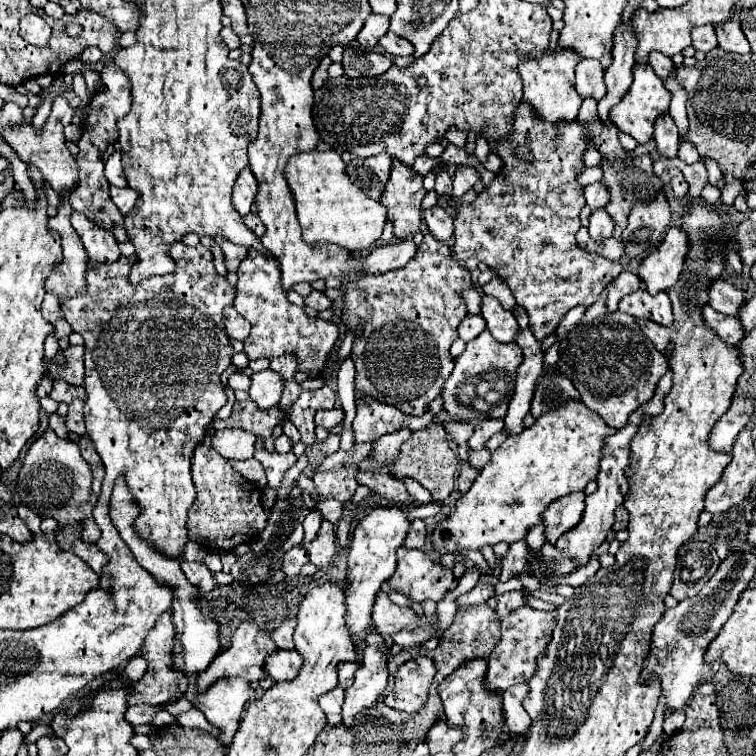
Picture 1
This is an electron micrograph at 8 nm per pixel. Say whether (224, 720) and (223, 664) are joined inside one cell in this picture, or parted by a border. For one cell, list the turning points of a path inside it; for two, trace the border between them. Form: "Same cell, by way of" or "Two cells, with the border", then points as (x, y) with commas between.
Two cells, with the border (197, 695), (204, 694), (207, 690), (209, 690), (211, 686), (215, 685), (215, 682), (218, 682), (219, 680), (243, 679), (249, 683)

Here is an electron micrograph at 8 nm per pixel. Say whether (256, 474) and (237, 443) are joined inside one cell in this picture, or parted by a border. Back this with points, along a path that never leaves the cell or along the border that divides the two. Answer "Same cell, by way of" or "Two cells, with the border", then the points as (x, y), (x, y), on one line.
Two cells, with the border (227, 459), (248, 460), (254, 457)

